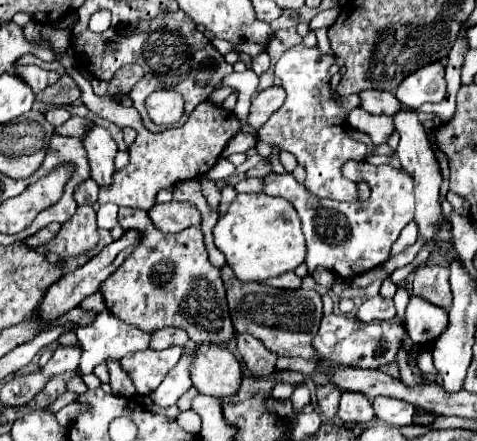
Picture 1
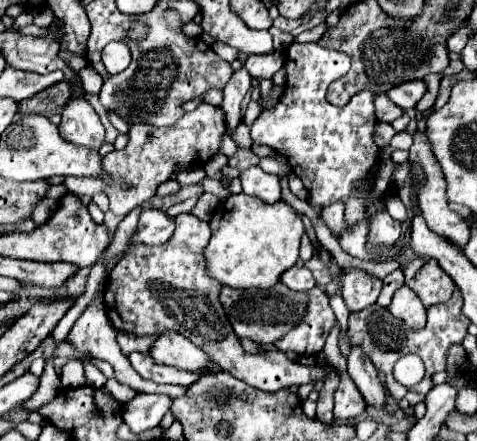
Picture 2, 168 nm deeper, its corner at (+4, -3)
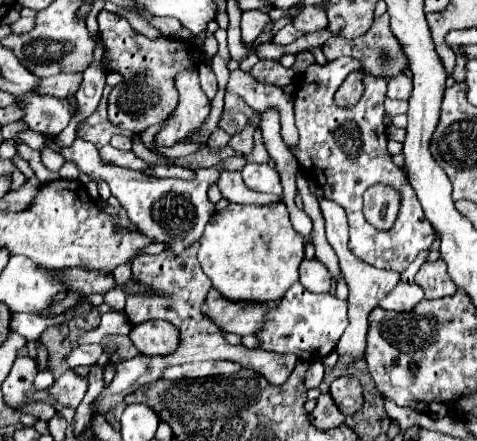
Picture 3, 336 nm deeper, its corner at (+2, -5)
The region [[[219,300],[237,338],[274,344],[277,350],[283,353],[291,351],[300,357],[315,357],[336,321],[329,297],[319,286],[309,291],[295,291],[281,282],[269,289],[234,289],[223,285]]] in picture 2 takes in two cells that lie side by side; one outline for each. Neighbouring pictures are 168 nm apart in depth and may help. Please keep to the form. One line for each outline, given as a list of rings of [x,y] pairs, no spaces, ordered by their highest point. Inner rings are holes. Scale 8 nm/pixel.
[[[281,282],[276,283],[274,287],[269,287],[269,289],[234,289],[223,285],[219,300],[232,329],[236,333],[236,337],[239,339],[248,338],[259,344],[274,344],[284,338],[286,334],[291,333],[291,330],[296,329],[296,326],[302,322],[309,306],[309,296],[307,291],[290,290],[290,288],[287,288],[287,286]]]
[[[314,286],[307,294],[309,306],[302,322],[291,333],[274,343],[277,350],[283,353],[291,351],[300,357],[315,357],[323,348],[336,321],[323,287]]]

